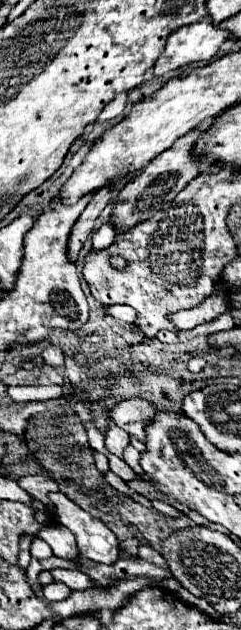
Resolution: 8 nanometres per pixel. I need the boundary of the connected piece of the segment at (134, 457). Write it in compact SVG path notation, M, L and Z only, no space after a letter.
M129 444L127 448L125 448L125 452L123 452L123 456L121 456L123 460L125 460L125 464L129 464L137 474L141 474L141 478L145 478L145 480L149 480L147 476L145 476L145 472L141 470L141 466L139 466L139 452Z

